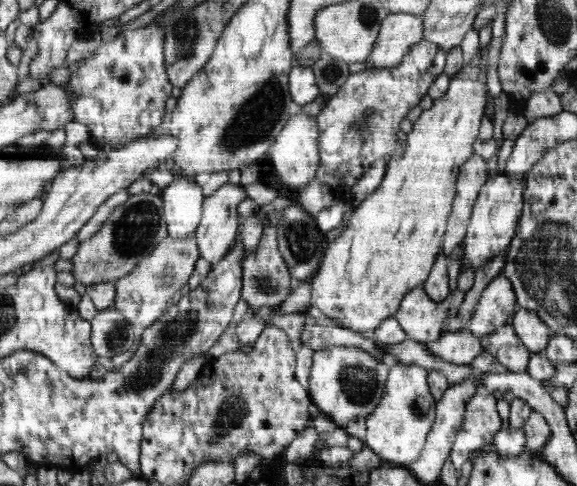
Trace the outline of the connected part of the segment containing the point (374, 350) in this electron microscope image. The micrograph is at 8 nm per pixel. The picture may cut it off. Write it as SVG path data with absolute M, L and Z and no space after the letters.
M314 307L311 308L310 316L307 316L306 322L304 322L300 342L302 347L308 346L312 351L334 346L354 346L366 350L366 353L370 353L372 357L378 358L378 361L382 363L389 355L387 350L379 348L374 335L365 335L344 328L336 320L324 316L318 308Z

